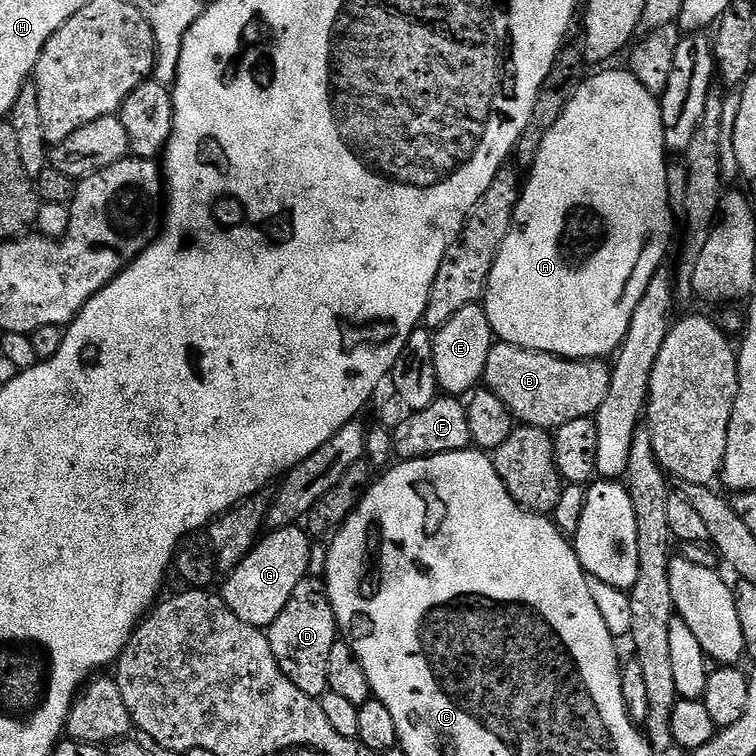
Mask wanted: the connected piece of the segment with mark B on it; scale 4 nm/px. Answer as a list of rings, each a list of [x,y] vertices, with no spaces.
[[[503,342],[493,343],[490,358],[486,360],[483,383],[498,398],[506,402],[513,417],[521,425],[530,428],[547,428],[555,430],[566,422],[574,422],[574,418],[592,418],[597,415],[606,402],[606,394],[610,394],[611,367],[603,359],[599,360],[565,360],[549,352],[535,352],[519,348]]]

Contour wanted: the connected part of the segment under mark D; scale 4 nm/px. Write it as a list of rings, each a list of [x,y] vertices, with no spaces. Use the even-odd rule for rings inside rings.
[[[309,575],[290,594],[290,602],[286,602],[286,610],[278,614],[278,618],[266,630],[270,650],[274,650],[274,658],[278,666],[302,690],[302,694],[317,698],[328,691],[328,671],[330,670],[330,650],[334,650],[338,639],[334,606],[328,597],[328,586],[318,576]]]

